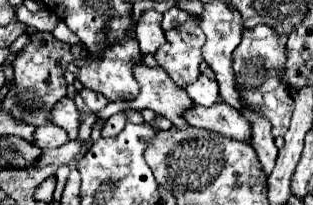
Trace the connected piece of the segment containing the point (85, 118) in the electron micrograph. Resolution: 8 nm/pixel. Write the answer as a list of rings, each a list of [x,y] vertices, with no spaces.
[[[76,79],[74,82],[74,86],[78,91],[78,95],[74,97],[74,102],[80,112],[80,126],[77,140],[84,142],[88,138],[90,138],[90,134],[93,125],[97,120],[97,117],[93,115],[94,113],[89,110],[80,95],[80,91],[84,88],[82,83],[80,83],[80,81]]]

